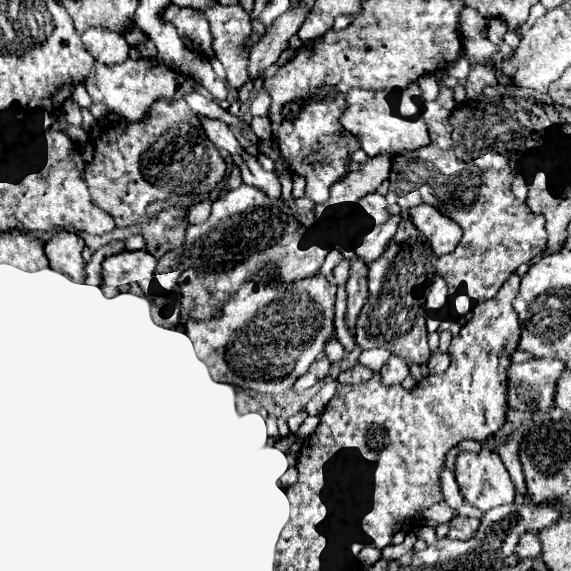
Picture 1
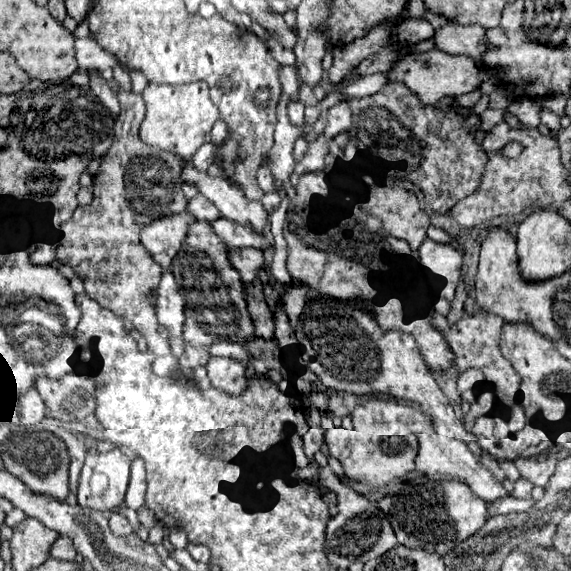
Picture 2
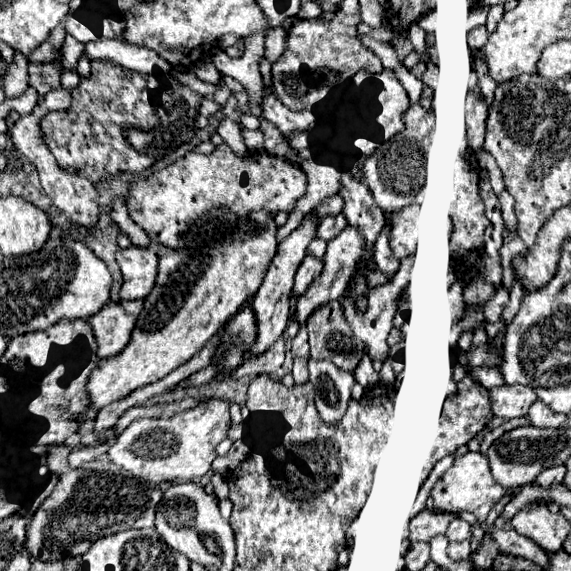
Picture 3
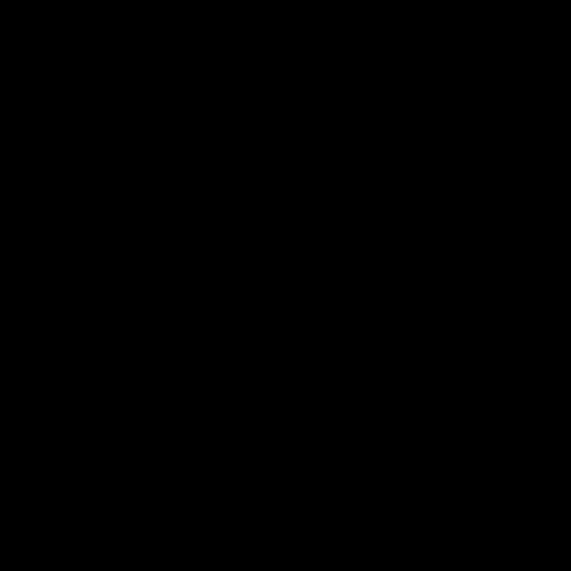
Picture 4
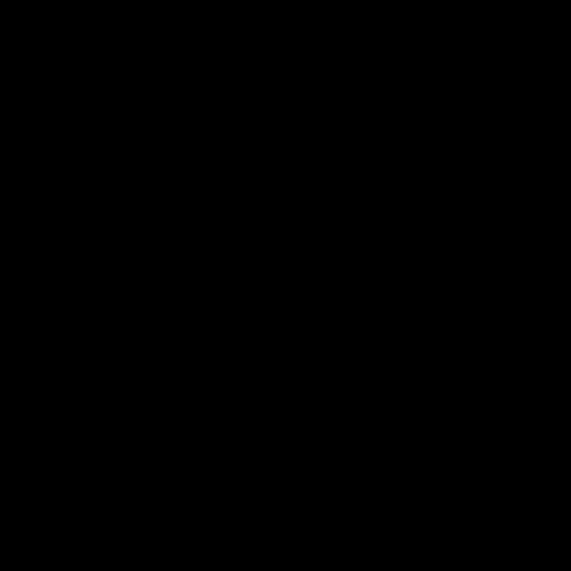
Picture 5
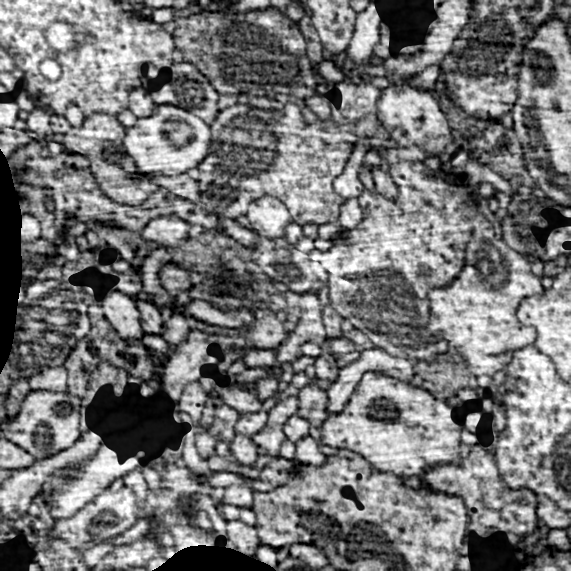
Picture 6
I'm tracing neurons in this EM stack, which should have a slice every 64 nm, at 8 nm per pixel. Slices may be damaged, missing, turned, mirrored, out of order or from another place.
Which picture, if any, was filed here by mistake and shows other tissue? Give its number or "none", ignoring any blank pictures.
6

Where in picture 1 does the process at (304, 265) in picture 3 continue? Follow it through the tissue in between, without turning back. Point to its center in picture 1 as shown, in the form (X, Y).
(369, 245)

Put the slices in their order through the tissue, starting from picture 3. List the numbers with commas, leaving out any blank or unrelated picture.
3, 2, 1

